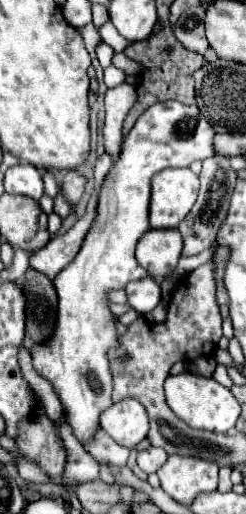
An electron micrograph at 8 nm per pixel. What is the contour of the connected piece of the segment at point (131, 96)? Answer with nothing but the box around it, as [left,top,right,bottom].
[105,84,137,158]

